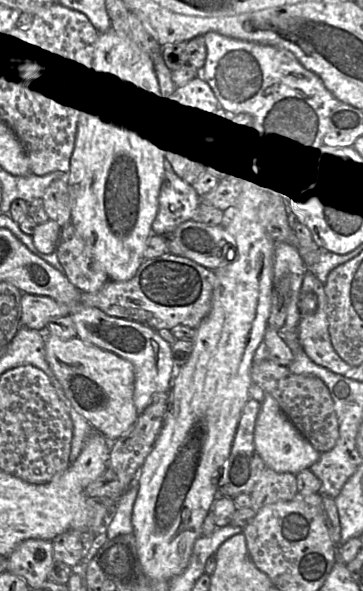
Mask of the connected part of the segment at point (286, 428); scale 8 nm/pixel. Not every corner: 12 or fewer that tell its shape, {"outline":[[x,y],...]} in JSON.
{"outline":[[265,393],[254,444],[266,467],[296,475],[321,455]]}

